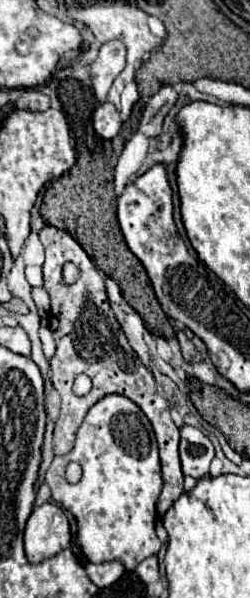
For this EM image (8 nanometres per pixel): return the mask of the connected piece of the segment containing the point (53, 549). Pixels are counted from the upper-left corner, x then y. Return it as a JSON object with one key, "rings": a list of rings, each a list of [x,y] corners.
{"rings":[[[44,502],[32,512],[24,530],[26,558],[32,564],[40,564],[42,560],[66,550],[70,540],[70,526],[62,508]]]}

